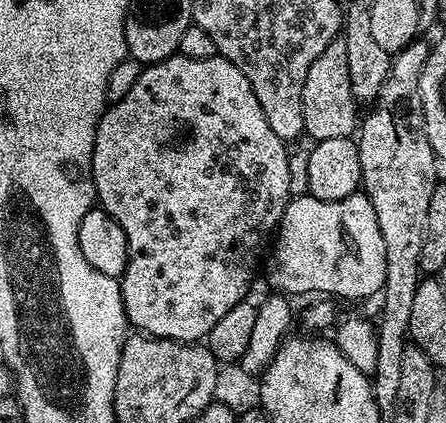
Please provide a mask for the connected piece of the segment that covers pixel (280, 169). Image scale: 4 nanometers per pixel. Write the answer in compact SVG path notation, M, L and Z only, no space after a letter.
M176 55L156 65L146 66L128 95L104 109L95 132L91 178L95 184L98 204L109 215L113 215L113 219L121 223L121 231L125 231L127 270L119 281L119 295L128 326L132 330L160 341L199 343L213 331L213 327L217 327L217 323L228 311L233 311L233 307L248 296L247 288L251 285L259 252L276 232L285 207L292 198L289 189L289 161L288 146L273 132L273 127L269 127L269 119L265 119L265 111L261 111L261 103L257 103L257 95L253 95L249 79L241 75L236 65L218 55L209 59L189 59Z

